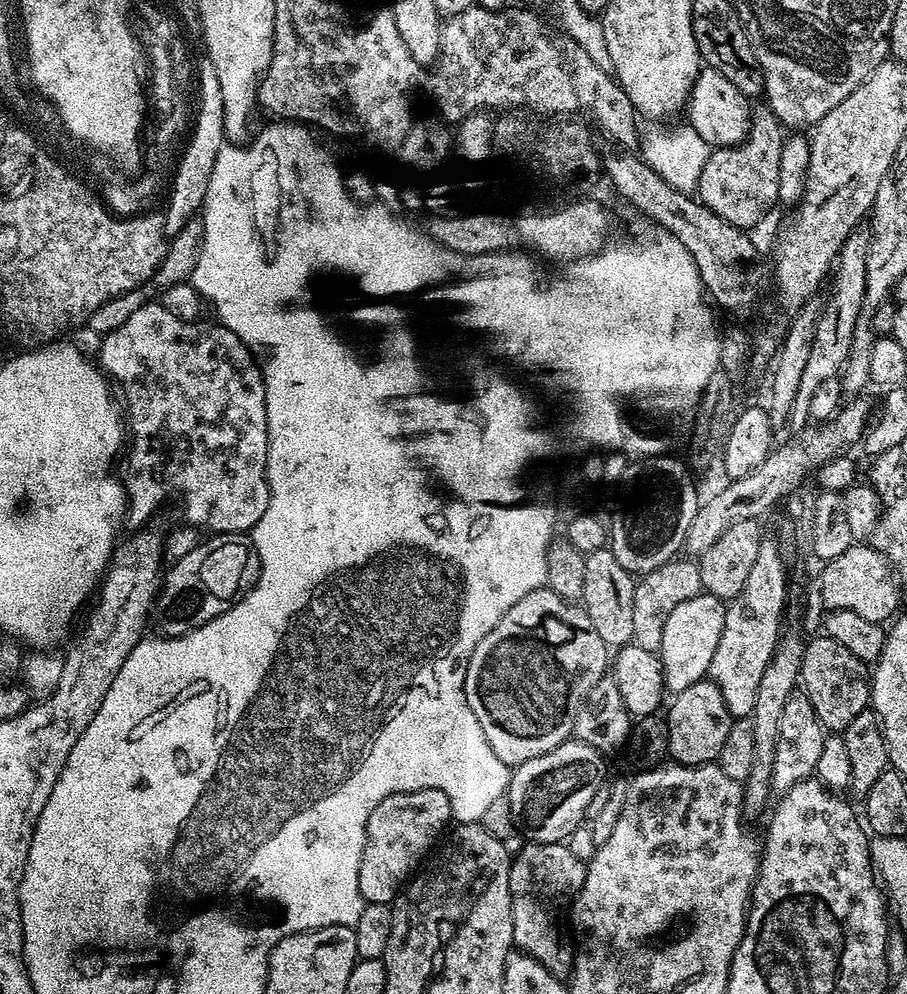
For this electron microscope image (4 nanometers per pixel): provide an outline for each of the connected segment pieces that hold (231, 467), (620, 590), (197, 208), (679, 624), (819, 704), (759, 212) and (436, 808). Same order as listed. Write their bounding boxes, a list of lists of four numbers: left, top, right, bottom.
[[98,304,270,534],[582,546,636,650],[162,62,224,234],[658,594,725,693],[800,634,871,734],[698,103,786,230],[358,788,451,904]]

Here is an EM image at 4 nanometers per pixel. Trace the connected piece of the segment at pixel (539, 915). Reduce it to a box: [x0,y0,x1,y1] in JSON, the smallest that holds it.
[510,843,585,978]

